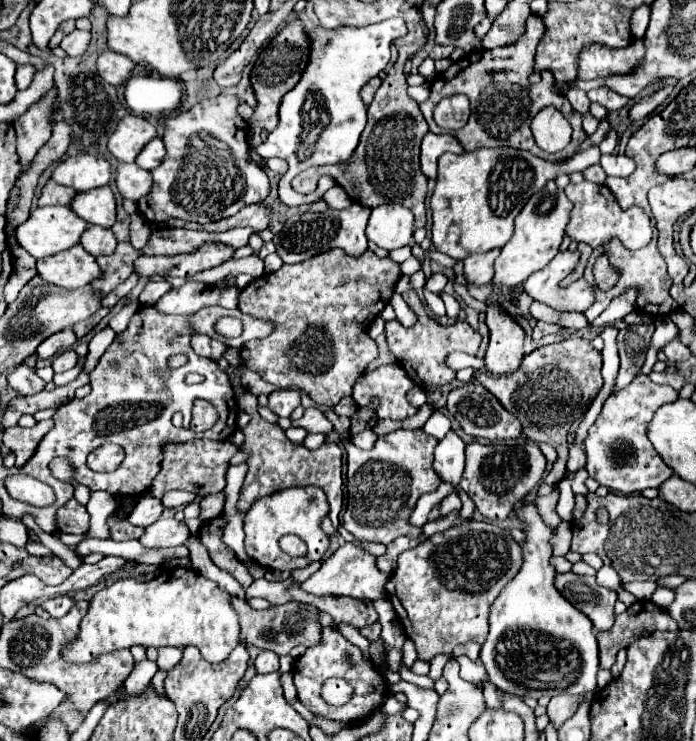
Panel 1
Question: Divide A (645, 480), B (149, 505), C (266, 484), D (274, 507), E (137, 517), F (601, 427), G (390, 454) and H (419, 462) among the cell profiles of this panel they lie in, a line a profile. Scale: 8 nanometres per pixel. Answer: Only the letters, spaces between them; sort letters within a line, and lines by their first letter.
A F
B E
C
D
G H

